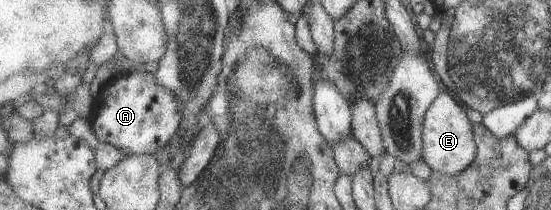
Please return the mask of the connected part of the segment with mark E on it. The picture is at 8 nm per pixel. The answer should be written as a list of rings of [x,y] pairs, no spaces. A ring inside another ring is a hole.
[[[442,89],[436,101],[430,106],[425,117],[423,133],[425,143],[425,163],[440,173],[457,176],[474,163],[478,155],[475,125],[468,117],[467,108],[450,91]]]

